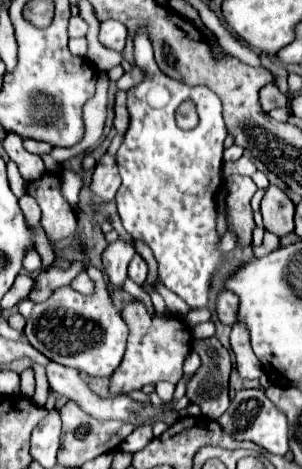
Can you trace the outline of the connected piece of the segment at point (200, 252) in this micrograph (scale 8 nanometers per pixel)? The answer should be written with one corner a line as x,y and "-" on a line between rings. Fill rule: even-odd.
140,26
134,34
134,56
136,64
146,70
146,76
138,86
128,90
130,126
126,130
122,146
118,148
118,164
122,176
122,186
116,194
118,214
122,218
126,232
132,238
144,240
152,248
154,258
158,262
158,276
164,282
164,286
178,294
190,306
190,310
202,310
210,302
208,292
212,278
226,260
226,254
218,248
220,234
216,230
218,220
216,192
224,182
222,152
224,138
228,134
222,120
222,104
220,98
212,94
212,90
208,90
206,86
188,86
180,84
180,80
166,76
154,62
152,42
144,26
-
186,98
192,98
196,102
200,114
200,122
194,130
180,130
176,124
176,108

